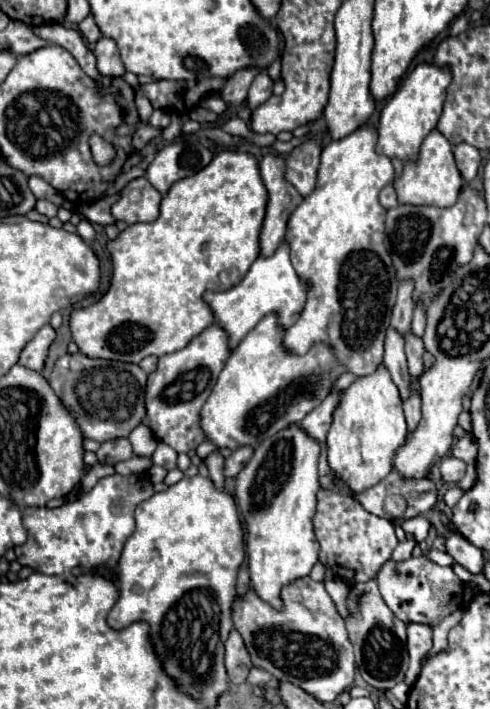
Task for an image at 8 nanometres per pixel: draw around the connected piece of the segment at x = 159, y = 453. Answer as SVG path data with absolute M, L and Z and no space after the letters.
M159 443L157 451L155 451L155 465L165 467L167 471L175 469L177 467L177 451L165 443Z

